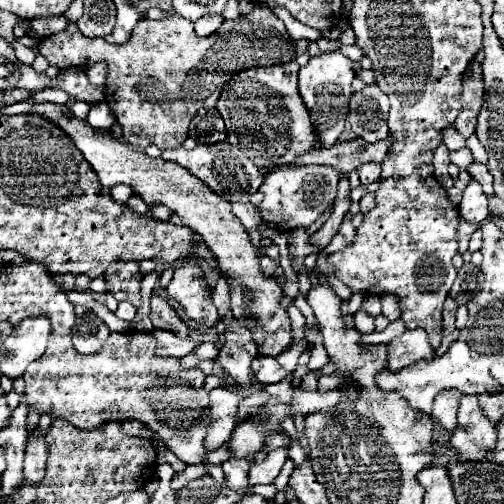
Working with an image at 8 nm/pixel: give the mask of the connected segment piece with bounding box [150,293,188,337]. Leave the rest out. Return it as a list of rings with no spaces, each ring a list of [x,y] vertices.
[[[152,295],[152,313],[150,319],[154,323],[154,327],[164,329],[164,331],[172,331],[178,337],[188,337],[188,327],[184,325],[184,321],[172,311],[172,307],[168,305],[168,301],[160,295]]]

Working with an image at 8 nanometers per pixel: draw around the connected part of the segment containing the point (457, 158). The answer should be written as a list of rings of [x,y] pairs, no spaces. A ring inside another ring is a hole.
[[[467,147],[450,152],[450,161],[461,170],[467,170],[468,166],[473,162],[472,153]]]

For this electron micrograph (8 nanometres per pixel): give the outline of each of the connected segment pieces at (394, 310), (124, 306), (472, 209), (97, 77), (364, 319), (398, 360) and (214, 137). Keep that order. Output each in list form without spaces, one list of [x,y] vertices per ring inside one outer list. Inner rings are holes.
[[[380,297],[380,303],[382,303],[382,315],[388,321],[396,321],[400,317],[400,309],[396,305],[396,297]]]
[[[122,301],[122,303],[118,305],[116,317],[124,319],[124,321],[132,321],[132,319],[134,319],[134,315],[136,315],[136,307],[134,307],[130,301]]]
[[[472,181],[466,189],[464,189],[464,197],[460,201],[460,217],[470,221],[470,223],[482,223],[486,217],[490,215],[488,209],[488,197],[482,193],[480,183]]]
[[[96,63],[88,69],[88,81],[94,87],[104,87],[106,83],[106,63]]]
[[[358,311],[358,313],[356,313],[354,323],[356,323],[356,329],[358,329],[360,333],[372,333],[372,331],[374,331],[374,317],[366,315],[364,311]]]
[[[422,329],[404,331],[388,345],[388,361],[392,373],[416,365],[418,361],[430,361],[430,359],[434,359],[434,351],[428,345],[428,335]]]
[[[200,109],[190,125],[190,137],[200,145],[212,145],[226,141],[226,129],[220,113],[216,109]]]

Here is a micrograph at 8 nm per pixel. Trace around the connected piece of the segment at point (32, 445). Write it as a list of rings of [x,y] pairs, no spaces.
[[[30,437],[24,457],[24,479],[28,483],[40,483],[46,471],[46,443],[44,437]]]

